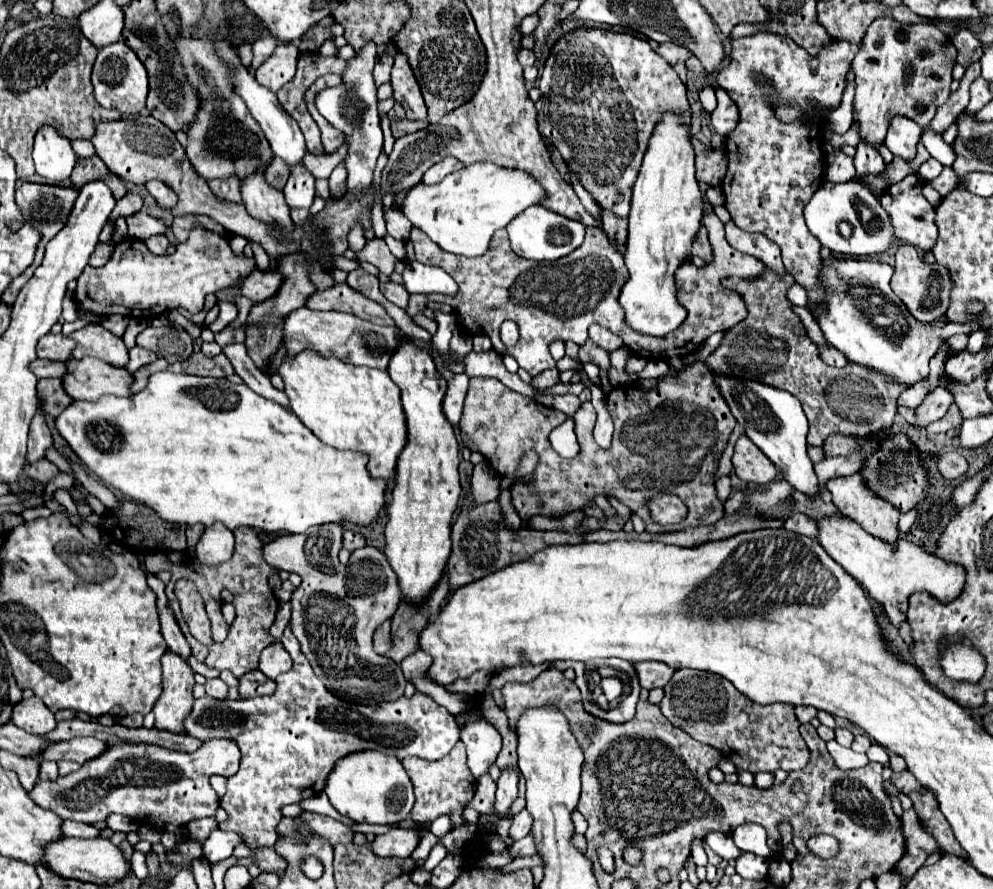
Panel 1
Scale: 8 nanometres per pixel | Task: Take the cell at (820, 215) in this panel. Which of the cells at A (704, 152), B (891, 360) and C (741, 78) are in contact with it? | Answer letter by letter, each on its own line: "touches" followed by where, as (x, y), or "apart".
A: apart
B: touches (854, 256)
C: touches (804, 216)

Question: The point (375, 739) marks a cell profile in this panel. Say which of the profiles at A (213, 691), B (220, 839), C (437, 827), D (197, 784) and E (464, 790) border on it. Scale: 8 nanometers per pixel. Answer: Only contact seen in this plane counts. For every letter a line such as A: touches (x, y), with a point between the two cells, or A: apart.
A: touches (215, 698)
B: touches (234, 831)
C: apart
D: touches (237, 745)
E: touches (431, 760)

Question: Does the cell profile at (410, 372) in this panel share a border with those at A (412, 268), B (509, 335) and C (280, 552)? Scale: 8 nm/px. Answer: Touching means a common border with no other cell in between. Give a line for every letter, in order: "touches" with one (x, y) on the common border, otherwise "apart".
A: apart
B: apart
C: touches (393, 571)

